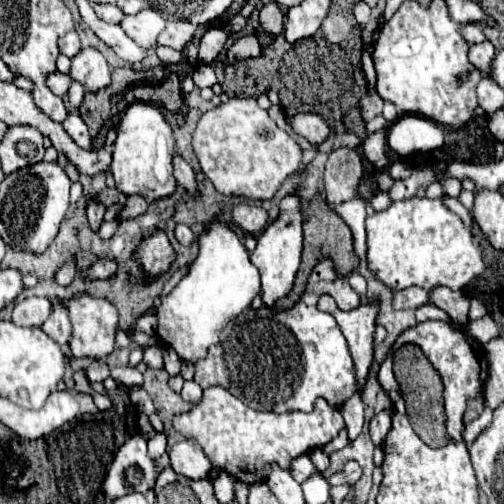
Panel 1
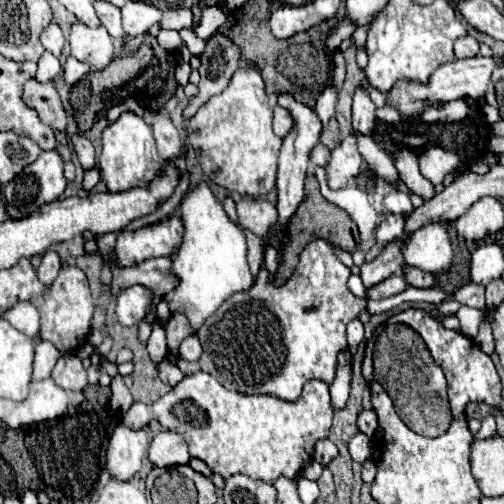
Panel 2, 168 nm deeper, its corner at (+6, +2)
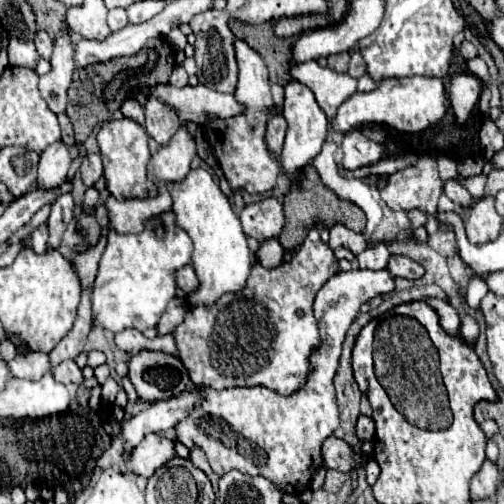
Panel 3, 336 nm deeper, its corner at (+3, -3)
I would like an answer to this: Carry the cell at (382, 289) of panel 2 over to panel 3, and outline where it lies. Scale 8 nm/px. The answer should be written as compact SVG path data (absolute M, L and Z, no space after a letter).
M352 269L348 273L336 273L332 275L322 289L316 293L314 299L314 317L318 321L320 329L320 349L312 353L310 365L312 373L308 375L308 381L292 395L276 395L276 391L270 391L266 387L232 387L232 389L208 389L208 395L204 399L204 405L196 411L190 413L186 421L180 421L176 425L176 437L180 443L184 443L188 449L192 445L202 447L202 451L208 457L208 463L214 473L224 475L230 469L238 469L242 473L250 475L262 475L270 479L278 489L282 489L288 495L302 495L310 487L312 475L322 467L322 455L320 447L326 437L332 435L332 431L338 427L338 407L336 407L336 397L334 397L334 373L338 369L338 359L340 359L340 349L344 343L344 335L352 321L356 319L362 303L370 301L376 295L386 295L394 289L394 279L386 269L372 271L372 269Z

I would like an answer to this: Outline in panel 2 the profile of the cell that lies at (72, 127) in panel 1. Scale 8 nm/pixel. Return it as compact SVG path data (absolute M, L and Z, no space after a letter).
M79 132L73 134L71 142L73 142L75 154L77 154L81 166L83 166L85 170L87 170L87 168L93 168L93 166L95 166L95 148L93 148L93 144L91 144L83 134L79 134Z

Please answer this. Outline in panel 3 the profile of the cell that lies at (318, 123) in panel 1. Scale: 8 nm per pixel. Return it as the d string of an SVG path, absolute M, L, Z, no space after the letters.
M278 113L270 117L266 125L266 145L274 157L280 155L280 149L284 145L284 135L286 135L286 119Z

